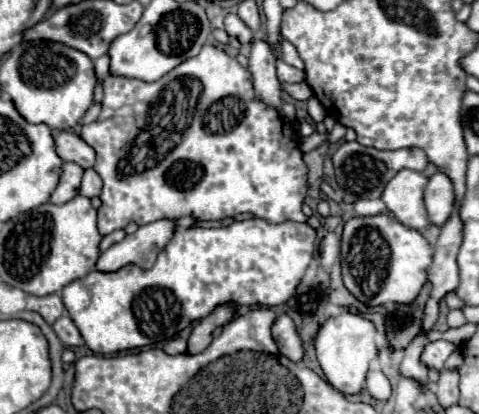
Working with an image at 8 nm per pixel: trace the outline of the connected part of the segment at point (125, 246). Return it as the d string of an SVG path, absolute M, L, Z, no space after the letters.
M168 219L142 225L136 233L126 235L124 241L100 253L94 269L102 273L116 273L116 269L122 269L124 265L140 265L142 269L150 269L158 253L170 241L174 225L176 221Z

